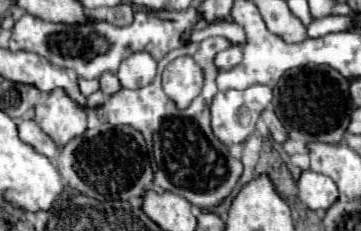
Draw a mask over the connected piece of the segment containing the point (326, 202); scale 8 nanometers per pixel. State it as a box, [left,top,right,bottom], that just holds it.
[298,171,338,211]

